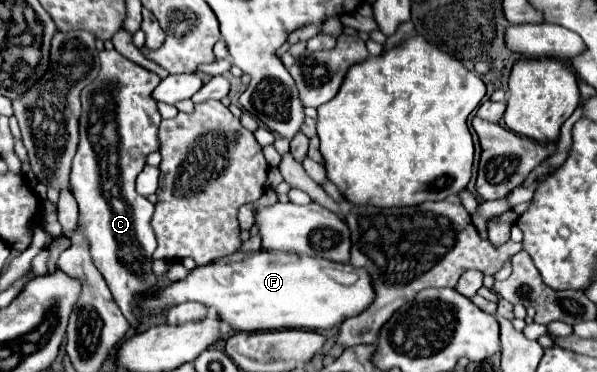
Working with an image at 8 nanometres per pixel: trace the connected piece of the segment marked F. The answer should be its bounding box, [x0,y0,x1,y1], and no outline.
[140,252,374,332]

